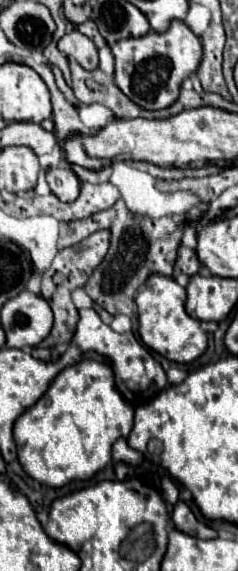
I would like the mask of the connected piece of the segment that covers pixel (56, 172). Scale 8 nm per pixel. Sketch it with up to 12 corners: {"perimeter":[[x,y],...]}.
{"perimeter":[[53,167],[45,173],[61,201],[75,201],[79,179],[71,169]]}

